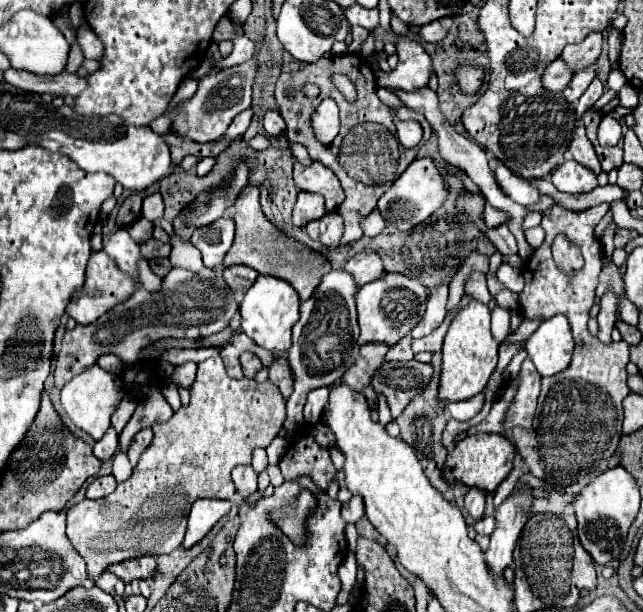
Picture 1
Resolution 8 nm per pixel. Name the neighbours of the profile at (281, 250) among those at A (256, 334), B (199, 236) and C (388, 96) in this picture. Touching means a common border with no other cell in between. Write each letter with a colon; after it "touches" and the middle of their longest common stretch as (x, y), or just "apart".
A: touches (284, 280)
B: touches (233, 239)
C: apart

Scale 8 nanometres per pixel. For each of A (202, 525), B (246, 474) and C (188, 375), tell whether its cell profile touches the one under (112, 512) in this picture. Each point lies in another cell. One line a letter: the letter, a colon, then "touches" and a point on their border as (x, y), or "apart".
A: touches (190, 511)
B: touches (231, 477)
C: touches (195, 376)

